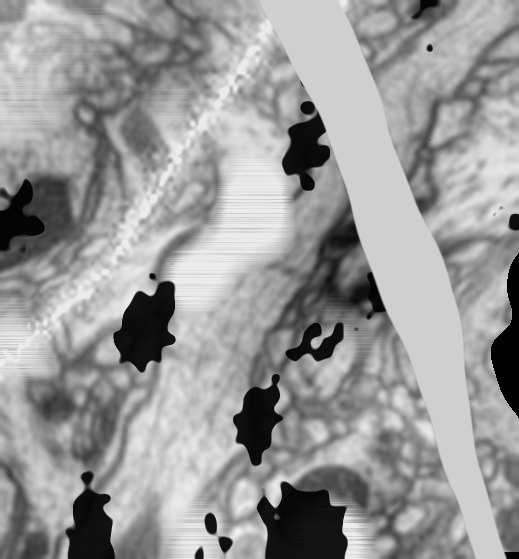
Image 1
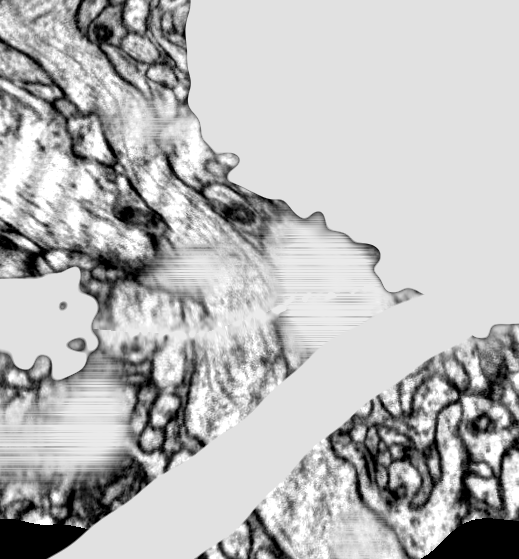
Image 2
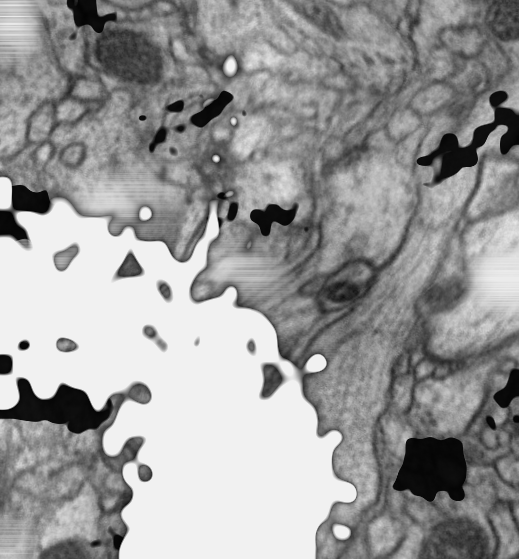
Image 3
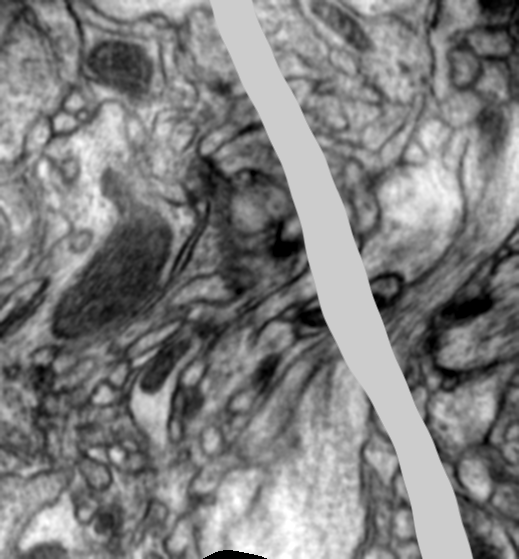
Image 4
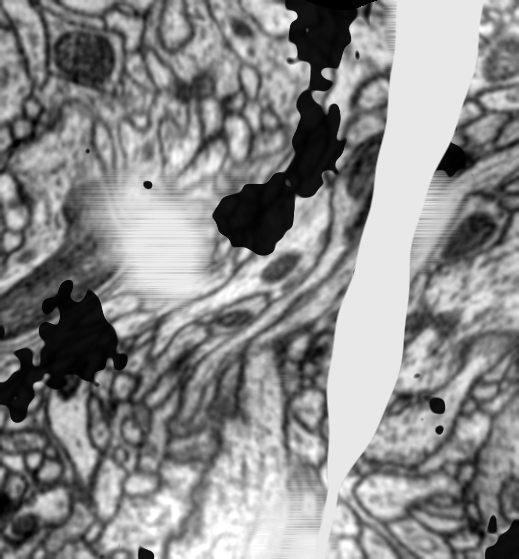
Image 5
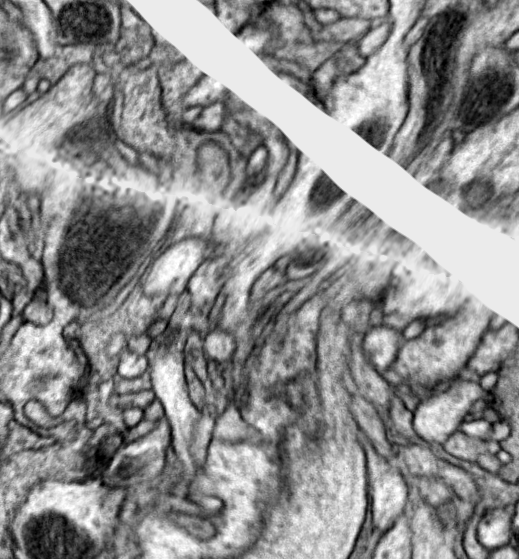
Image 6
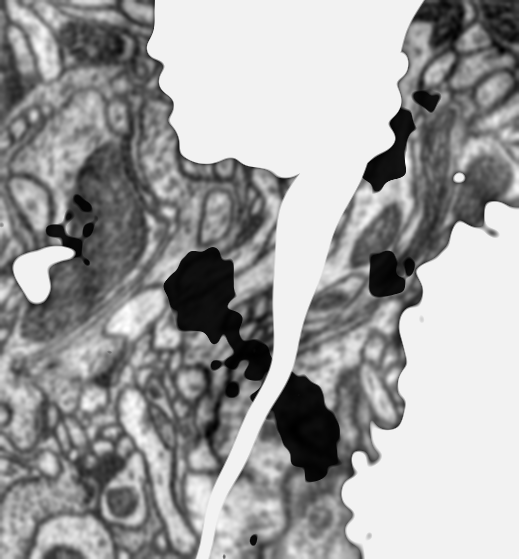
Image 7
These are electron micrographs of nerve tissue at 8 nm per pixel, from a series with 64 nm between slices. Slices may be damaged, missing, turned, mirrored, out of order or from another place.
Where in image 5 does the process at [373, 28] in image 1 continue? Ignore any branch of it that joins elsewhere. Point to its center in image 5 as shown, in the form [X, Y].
[369, 125]

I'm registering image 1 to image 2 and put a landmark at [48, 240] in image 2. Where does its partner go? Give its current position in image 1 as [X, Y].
[501, 224]

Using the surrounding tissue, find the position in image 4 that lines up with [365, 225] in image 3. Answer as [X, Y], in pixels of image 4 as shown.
[406, 243]

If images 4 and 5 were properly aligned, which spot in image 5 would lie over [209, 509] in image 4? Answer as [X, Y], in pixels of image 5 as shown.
[141, 510]

